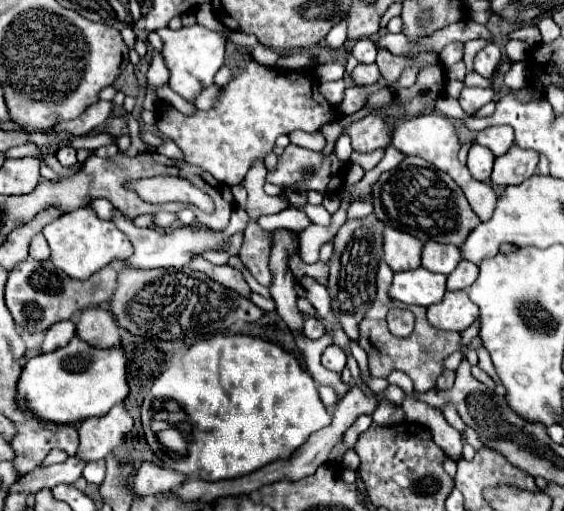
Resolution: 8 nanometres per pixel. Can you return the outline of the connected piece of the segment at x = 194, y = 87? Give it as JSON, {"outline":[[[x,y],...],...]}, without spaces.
{"outline":[[[201,25],[193,27],[181,27],[179,31],[173,31],[169,27],[163,27],[157,31],[157,35],[163,39],[161,55],[165,59],[165,65],[169,69],[169,87],[179,93],[185,101],[191,101],[207,87],[213,85],[213,77],[223,65],[225,55],[225,35],[219,35],[215,31],[209,31]]]}

